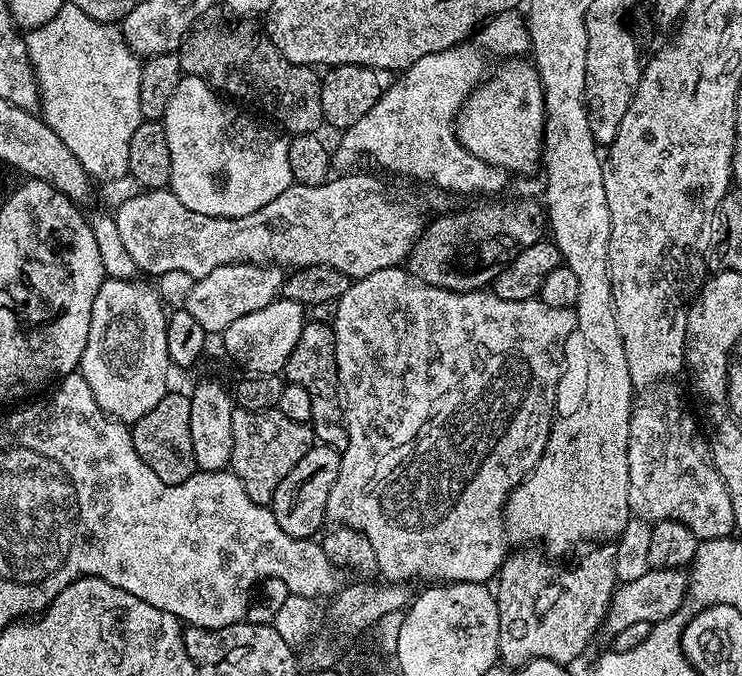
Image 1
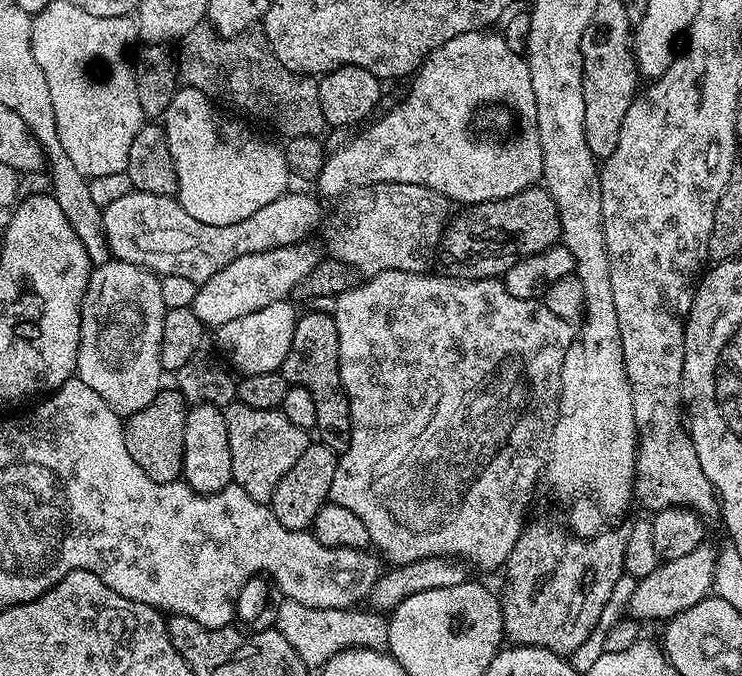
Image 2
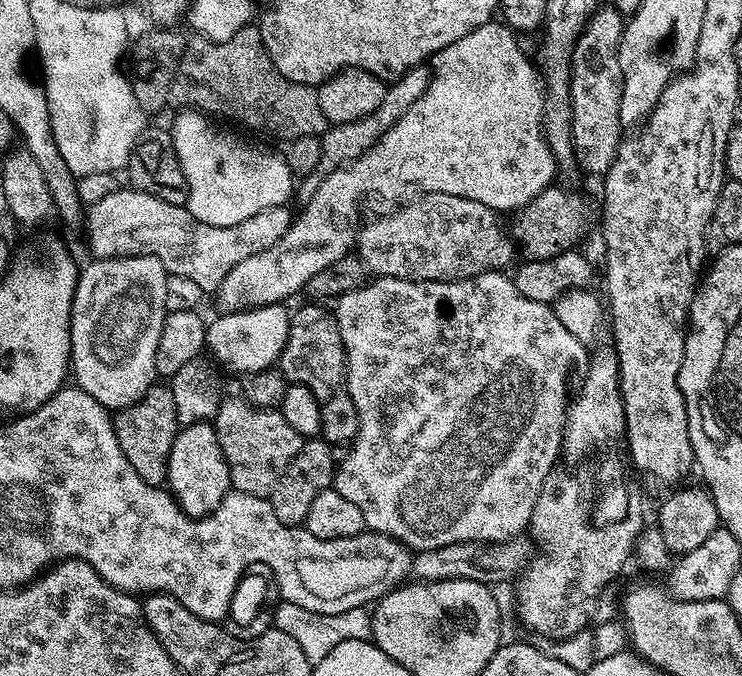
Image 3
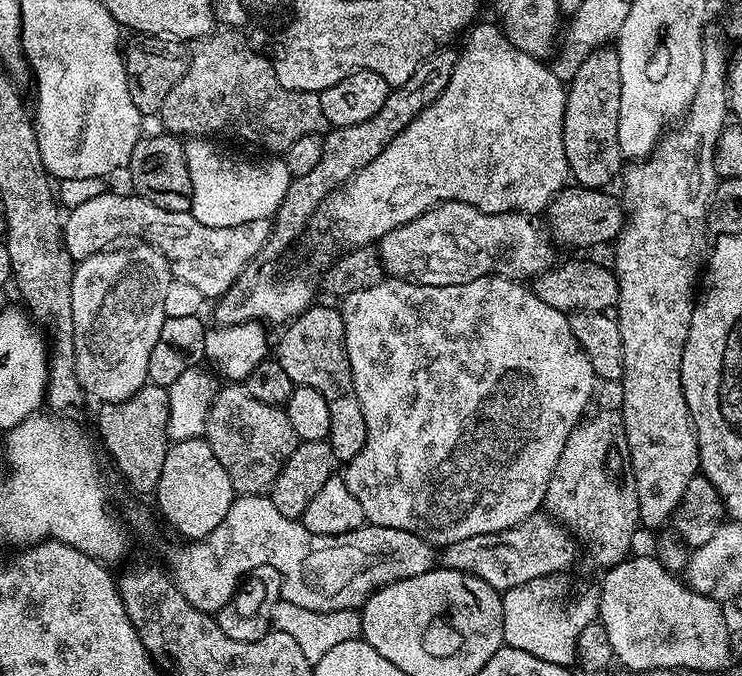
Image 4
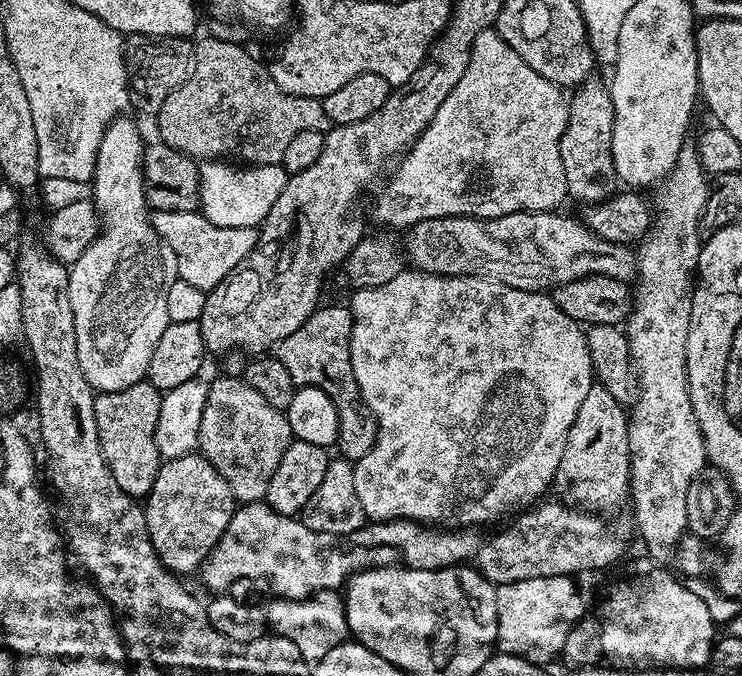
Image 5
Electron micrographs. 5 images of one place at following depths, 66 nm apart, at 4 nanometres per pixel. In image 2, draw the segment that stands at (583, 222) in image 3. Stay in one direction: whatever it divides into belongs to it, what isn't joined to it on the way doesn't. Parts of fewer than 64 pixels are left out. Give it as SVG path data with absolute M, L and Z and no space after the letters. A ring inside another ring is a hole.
M533 186L514 194L510 198L502 198L485 204L473 204L465 207L460 217L453 219L444 229L440 240L439 251L444 252L444 264L447 275L457 280L491 280L503 277L510 266L514 266L517 258L538 254L547 248L553 248L561 243L560 215L554 198L550 198L547 188Z

